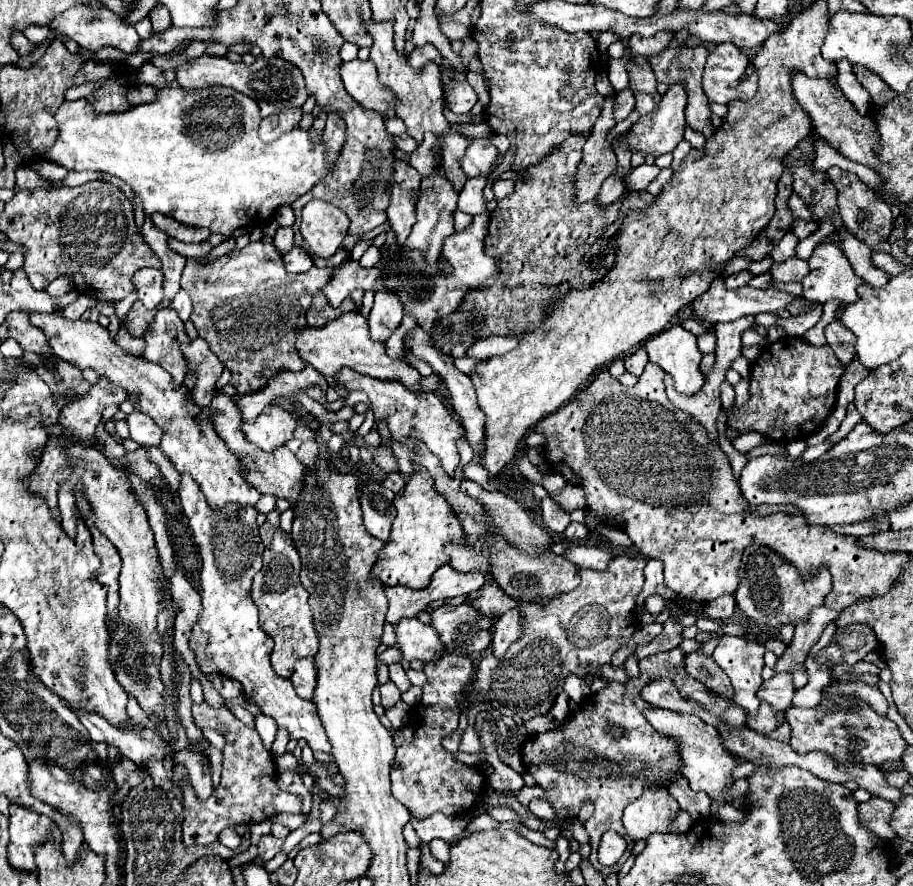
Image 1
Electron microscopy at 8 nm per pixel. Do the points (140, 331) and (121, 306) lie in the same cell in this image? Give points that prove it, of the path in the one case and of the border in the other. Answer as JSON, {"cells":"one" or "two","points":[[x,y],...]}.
{"cells":"two","points":[[125,327],[126,317],[128,316],[130,309],[132,309],[132,305],[134,305],[134,303],[137,300]]}

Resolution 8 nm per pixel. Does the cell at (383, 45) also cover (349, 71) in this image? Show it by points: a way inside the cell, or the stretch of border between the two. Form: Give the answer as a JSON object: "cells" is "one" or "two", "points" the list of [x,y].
{"cells":"two","points":[[369,58],[376,66],[380,83],[389,87],[391,92],[395,93],[397,100],[399,100],[399,103],[396,105],[397,117]]}

